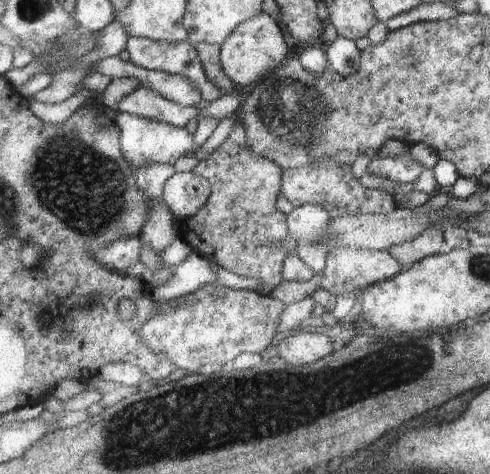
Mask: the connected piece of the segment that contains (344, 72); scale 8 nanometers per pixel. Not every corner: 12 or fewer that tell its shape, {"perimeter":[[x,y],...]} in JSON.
{"perimeter":[[337,36],[325,47],[331,66],[344,77],[360,69],[355,41]]}

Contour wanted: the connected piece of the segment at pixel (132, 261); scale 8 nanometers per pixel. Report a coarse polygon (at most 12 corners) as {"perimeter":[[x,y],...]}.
{"perimeter":[[141,238],[114,242],[94,255],[115,271],[141,261]]}

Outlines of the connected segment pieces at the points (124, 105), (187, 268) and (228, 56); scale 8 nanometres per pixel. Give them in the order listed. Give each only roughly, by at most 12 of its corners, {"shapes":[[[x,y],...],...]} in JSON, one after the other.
{"shapes":[[[148,86],[125,95],[116,110],[184,129],[202,116]],[[195,250],[174,276],[155,300],[186,297],[219,284],[211,260]],[[274,16],[247,19],[222,44],[221,64],[249,90],[285,62]]]}

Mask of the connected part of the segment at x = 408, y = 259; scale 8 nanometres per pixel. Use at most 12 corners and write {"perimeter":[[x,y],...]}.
{"perimeter":[[444,229],[388,249],[402,267],[446,251]]}

